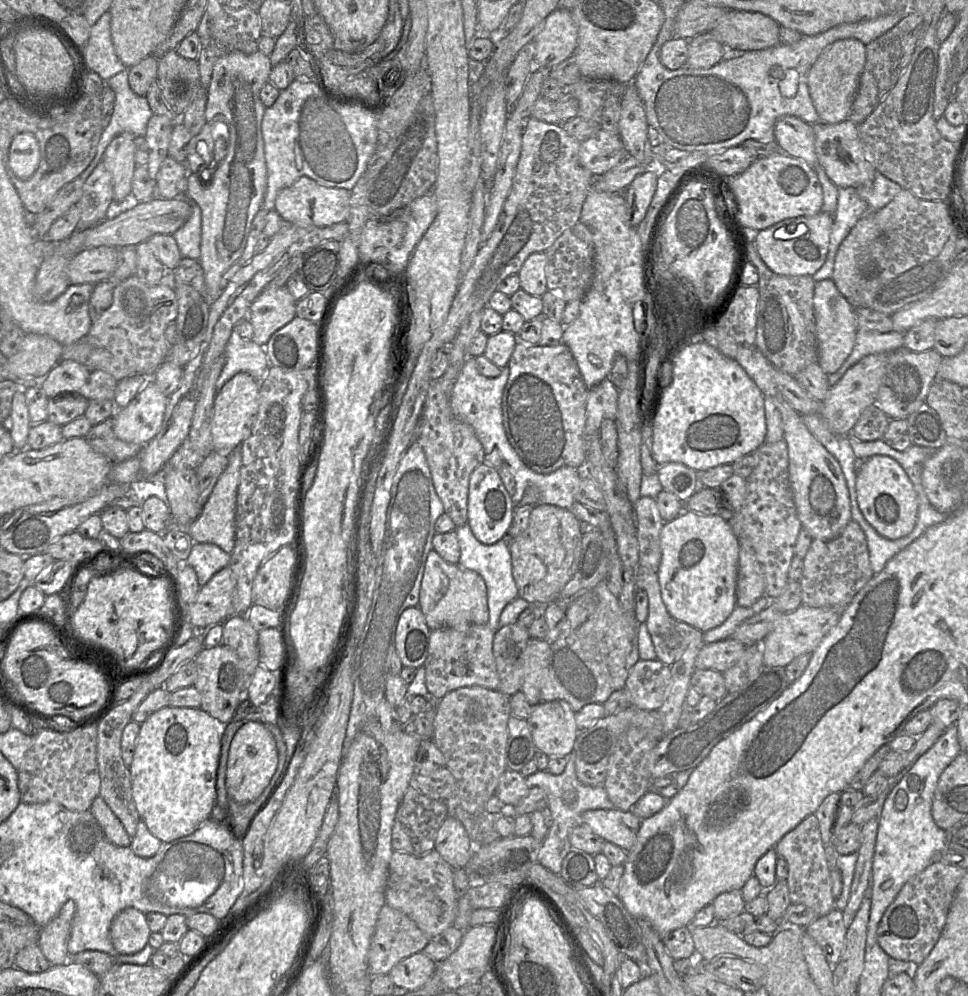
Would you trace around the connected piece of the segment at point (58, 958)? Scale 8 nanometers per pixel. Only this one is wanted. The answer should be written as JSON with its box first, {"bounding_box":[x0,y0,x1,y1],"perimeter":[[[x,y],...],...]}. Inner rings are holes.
{"bounding_box":[38,900,76,966],"perimeter":[[[68,900],[58,915],[41,929],[38,945],[51,966],[60,966],[70,960],[68,941],[76,904]]]}

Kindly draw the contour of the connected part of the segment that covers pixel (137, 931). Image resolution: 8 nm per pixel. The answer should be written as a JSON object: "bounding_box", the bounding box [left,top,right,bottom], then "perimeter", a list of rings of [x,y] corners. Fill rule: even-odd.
{"bounding_box":[110,907,150,955],"perimeter":[[[132,907],[120,911],[110,926],[113,947],[123,955],[133,955],[143,950],[150,934],[146,915]]]}

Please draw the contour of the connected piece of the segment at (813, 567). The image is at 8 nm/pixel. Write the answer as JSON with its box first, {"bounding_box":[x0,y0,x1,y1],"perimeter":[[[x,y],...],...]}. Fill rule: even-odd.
{"bounding_box":[799,520,874,610],"perimeter":[[[850,520],[836,538],[812,540],[803,558],[803,573],[799,580],[802,604],[810,607],[844,610],[854,596],[874,575],[869,562],[867,541],[862,528]]]}

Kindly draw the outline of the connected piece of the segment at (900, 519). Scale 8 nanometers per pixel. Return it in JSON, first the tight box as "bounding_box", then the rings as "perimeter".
{"bounding_box":[855,455,918,540],"perimeter":[[[885,455],[867,458],[856,474],[855,491],[861,513],[880,536],[896,540],[913,530],[918,512],[917,495],[908,475],[896,460]]]}

